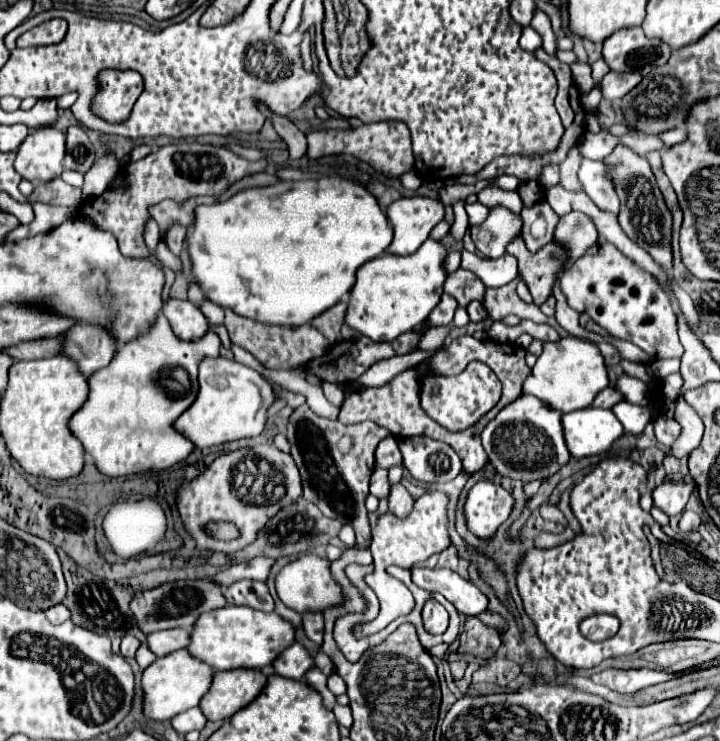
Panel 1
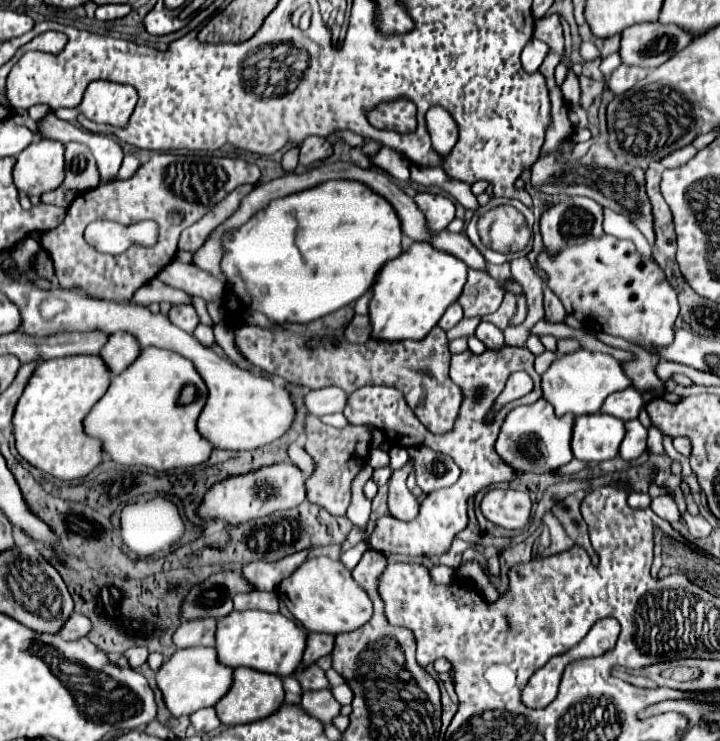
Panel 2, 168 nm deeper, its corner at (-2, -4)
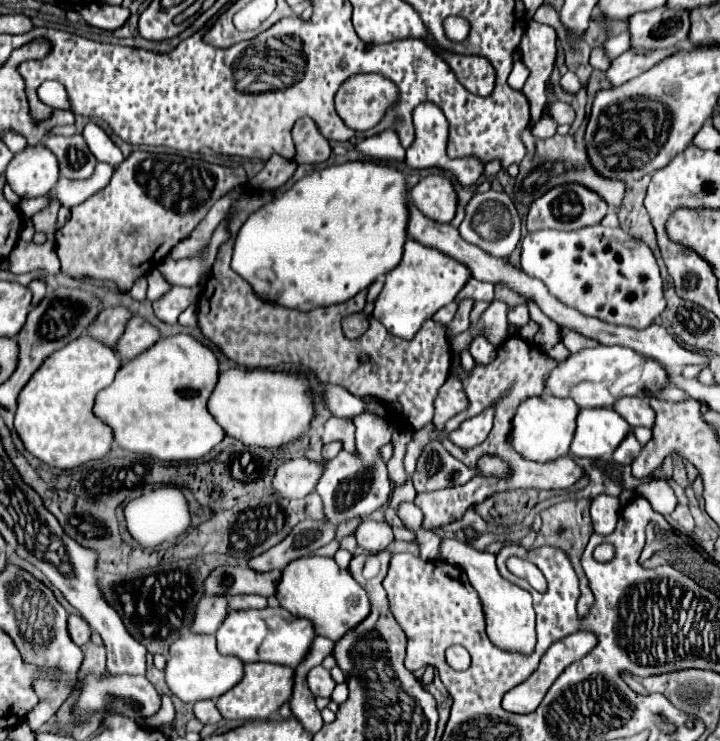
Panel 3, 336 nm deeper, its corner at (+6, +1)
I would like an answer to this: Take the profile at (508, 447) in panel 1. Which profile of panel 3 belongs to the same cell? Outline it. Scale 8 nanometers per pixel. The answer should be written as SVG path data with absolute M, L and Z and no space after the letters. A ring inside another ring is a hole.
M542 393L538 397L528 397L526 401L522 401L512 419L514 429L510 435L510 443L530 461L552 461L568 453L576 429L576 415L578 415L578 405L570 399L558 399L548 393Z

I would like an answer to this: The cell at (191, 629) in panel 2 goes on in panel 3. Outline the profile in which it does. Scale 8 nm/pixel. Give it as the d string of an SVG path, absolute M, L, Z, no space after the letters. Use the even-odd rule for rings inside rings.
M202 597L198 607L196 607L196 617L192 631L194 633L216 633L222 621L228 615L228 605L226 597Z

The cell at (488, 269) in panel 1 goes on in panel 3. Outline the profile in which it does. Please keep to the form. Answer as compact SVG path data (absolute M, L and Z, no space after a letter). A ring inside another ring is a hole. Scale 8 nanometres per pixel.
M527 299L526 304L529 309L530 318L534 318L538 325L540 325L540 329L538 329L538 333L534 337L534 345L538 345L542 351L548 351L550 347L554 347L556 343L562 341L560 327L552 319L548 319L534 301Z

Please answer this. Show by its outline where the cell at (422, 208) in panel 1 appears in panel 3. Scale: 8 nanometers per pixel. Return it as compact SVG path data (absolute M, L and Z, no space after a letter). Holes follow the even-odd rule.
M428 175L412 189L412 203L430 219L450 223L456 215L458 197L450 179L442 175Z

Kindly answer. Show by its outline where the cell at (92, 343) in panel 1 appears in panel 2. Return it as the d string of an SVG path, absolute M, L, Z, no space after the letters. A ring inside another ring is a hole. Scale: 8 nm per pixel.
M114 332L108 336L98 356L104 360L110 374L120 374L138 358L138 352L140 352L140 346L132 334Z

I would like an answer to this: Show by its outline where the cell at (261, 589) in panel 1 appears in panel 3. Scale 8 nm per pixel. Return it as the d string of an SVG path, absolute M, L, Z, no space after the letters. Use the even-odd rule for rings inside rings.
M234 595L228 601L230 609L240 611L240 609L264 609L266 607L266 597L262 595Z

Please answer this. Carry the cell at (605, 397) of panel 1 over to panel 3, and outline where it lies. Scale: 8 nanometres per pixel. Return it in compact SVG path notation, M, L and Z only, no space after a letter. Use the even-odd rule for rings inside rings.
M624 397L614 403L614 411L620 413L632 427L654 427L654 411L644 397Z

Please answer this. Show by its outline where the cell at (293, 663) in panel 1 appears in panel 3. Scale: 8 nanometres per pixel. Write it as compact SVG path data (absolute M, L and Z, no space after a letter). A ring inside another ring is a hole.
M318 665L318 667L310 669L310 671L308 671L306 681L308 681L310 691L312 691L316 697L326 697L326 699L330 699L332 689L336 687L334 679L330 677L330 671L328 671L328 669L324 669L322 665Z

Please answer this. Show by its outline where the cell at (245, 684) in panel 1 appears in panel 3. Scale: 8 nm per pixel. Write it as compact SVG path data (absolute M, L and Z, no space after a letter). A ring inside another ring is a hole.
M246 663L244 679L226 693L226 697L218 699L218 709L228 721L248 721L248 719L268 719L276 713L284 703L292 697L294 685L294 669L274 663Z

